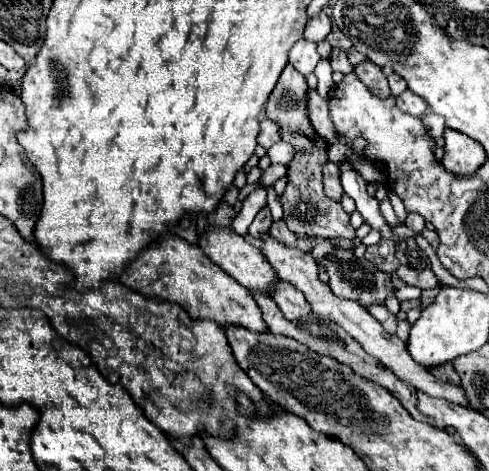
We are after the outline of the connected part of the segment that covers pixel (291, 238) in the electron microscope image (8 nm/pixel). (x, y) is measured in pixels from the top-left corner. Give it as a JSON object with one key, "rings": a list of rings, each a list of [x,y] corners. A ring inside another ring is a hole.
{"rings":[[[284,219],[274,221],[272,227],[270,227],[270,233],[272,233],[272,237],[276,237],[284,245],[292,245],[292,247],[296,245],[296,235],[284,225]]]}

